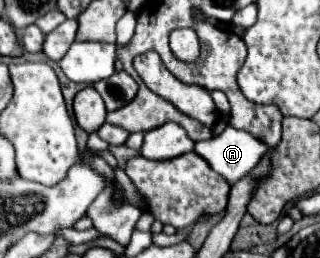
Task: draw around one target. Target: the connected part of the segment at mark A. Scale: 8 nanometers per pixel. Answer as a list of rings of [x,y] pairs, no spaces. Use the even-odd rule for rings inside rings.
[[[226,126],[220,136],[196,144],[196,152],[206,158],[212,170],[222,174],[228,184],[234,184],[236,180],[246,176],[266,150],[266,144],[262,144],[258,138],[232,126]]]

